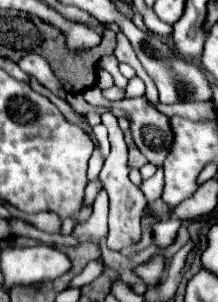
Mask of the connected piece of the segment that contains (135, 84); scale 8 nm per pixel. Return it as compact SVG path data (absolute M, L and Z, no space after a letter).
M135 76L131 80L129 80L128 85L125 88L125 91L126 98L142 96L145 94L145 84L138 76Z

